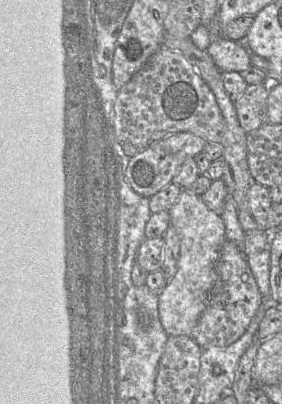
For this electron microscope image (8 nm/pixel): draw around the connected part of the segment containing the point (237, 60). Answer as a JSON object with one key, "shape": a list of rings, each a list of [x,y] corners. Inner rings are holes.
{"shape":[[[214,37],[207,52],[221,72],[242,73],[252,66],[246,49],[228,38]]]}

